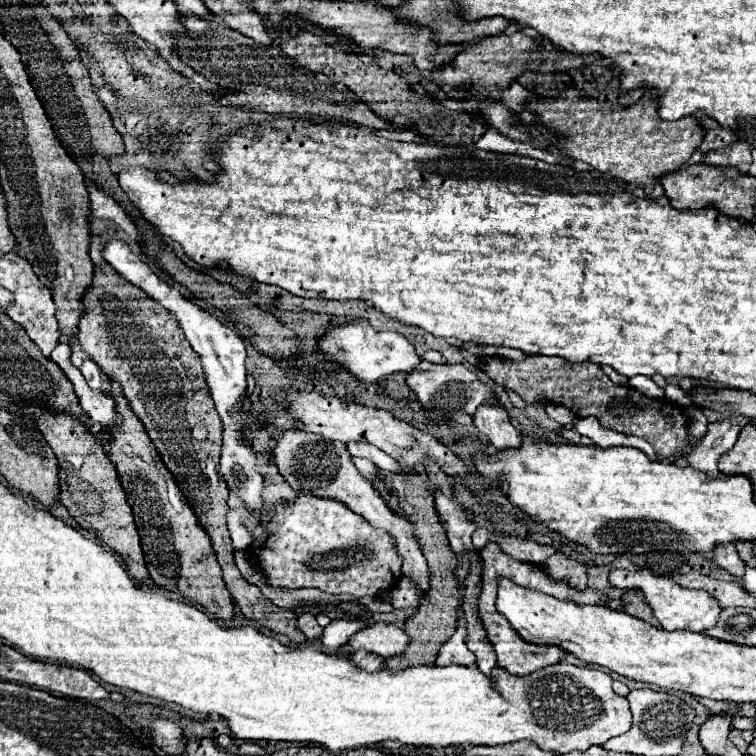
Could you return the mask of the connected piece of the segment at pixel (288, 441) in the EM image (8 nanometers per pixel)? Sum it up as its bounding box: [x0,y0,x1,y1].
[271,430,429,590]

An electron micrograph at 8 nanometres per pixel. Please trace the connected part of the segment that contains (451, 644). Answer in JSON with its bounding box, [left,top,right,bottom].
[437,610,475,666]

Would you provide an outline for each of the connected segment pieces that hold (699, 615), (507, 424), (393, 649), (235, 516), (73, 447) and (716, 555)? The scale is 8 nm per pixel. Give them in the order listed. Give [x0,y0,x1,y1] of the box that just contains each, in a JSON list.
[[609,570,721,632],[473,404,521,450],[349,622,409,658],[229,508,253,550],[29,408,149,584],[709,544,745,578]]

